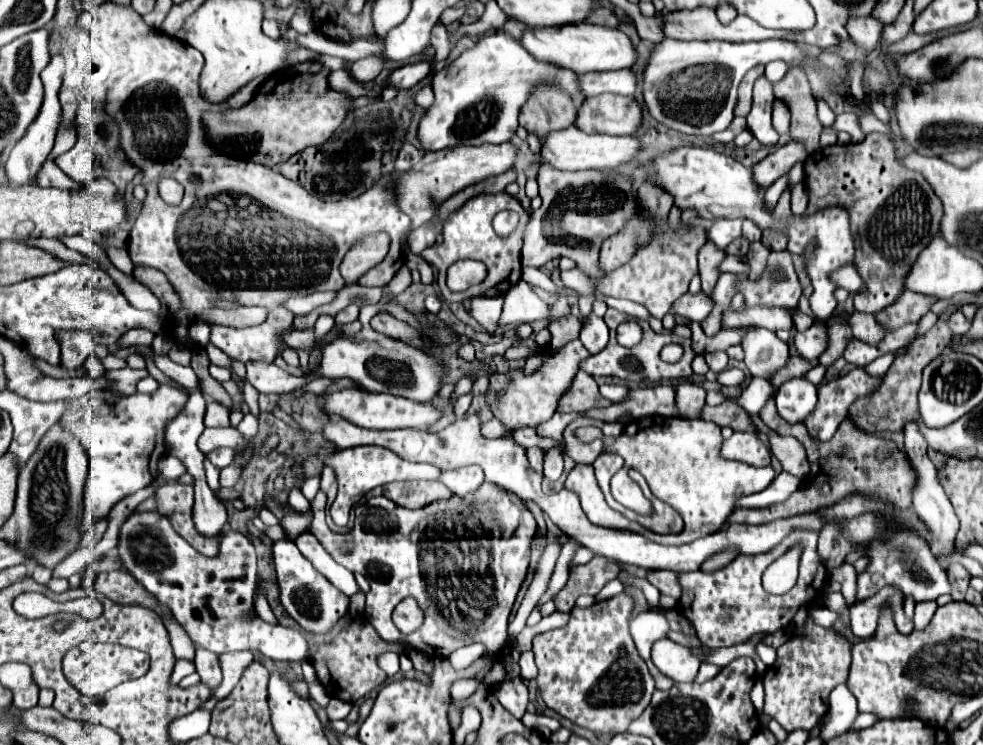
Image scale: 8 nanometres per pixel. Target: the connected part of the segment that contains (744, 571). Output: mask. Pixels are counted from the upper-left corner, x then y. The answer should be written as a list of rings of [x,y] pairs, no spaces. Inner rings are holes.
[[[794,528],[792,532],[773,550],[766,554],[756,556],[738,556],[732,560],[732,564],[720,568],[714,574],[706,572],[686,572],[678,574],[678,582],[682,586],[682,612],[692,622],[698,638],[710,646],[710,648],[724,648],[734,646],[742,640],[746,640],[754,632],[776,632],[786,628],[788,620],[786,614],[794,610],[794,614],[800,610],[800,606],[810,606],[816,598],[820,598],[824,584],[828,582],[828,574],[820,562],[820,554],[817,550],[819,534],[812,532],[800,532],[800,528]],[[800,546],[800,574],[796,586],[782,596],[768,594],[762,588],[762,574],[764,570],[778,560],[780,556],[790,548]],[[686,600],[690,600],[690,610],[686,612]]]

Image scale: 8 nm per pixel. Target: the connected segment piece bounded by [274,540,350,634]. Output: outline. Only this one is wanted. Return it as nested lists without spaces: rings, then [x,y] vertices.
[[[276,540],[274,542],[274,562],[280,584],[280,600],[286,612],[308,632],[328,634],[334,624],[348,612],[350,598],[336,590],[296,548],[292,540]]]

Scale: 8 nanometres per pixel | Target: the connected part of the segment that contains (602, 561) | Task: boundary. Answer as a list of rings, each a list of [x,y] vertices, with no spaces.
[[[599,555],[594,556],[587,564],[572,567],[566,586],[554,598],[556,610],[570,612],[578,596],[596,596],[602,590],[604,582],[618,578],[620,570],[622,566],[618,562],[606,560],[604,556]]]

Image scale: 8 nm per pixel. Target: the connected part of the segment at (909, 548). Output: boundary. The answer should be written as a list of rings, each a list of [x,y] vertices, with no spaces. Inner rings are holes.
[[[898,532],[888,542],[876,544],[874,548],[864,548],[864,554],[870,558],[870,566],[858,576],[858,588],[856,588],[856,600],[864,600],[872,594],[876,594],[884,586],[898,586],[904,596],[912,594],[916,602],[922,600],[936,600],[942,594],[952,592],[952,584],[948,580],[946,570],[938,564],[934,554],[930,552],[928,544],[910,532]]]

